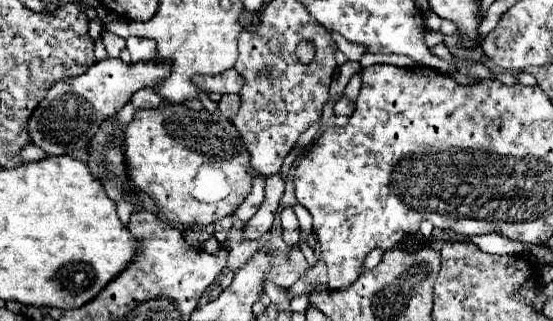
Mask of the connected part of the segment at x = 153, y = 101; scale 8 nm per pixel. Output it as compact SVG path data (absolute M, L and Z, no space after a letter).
M141 88L141 90L137 90L133 94L131 102L133 102L135 108L159 108L161 106L161 100L159 100L159 96L155 94L153 88Z

